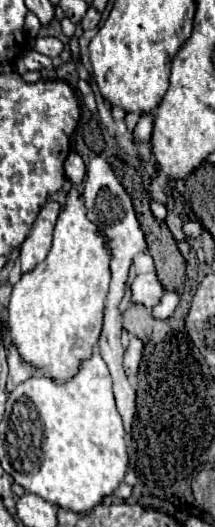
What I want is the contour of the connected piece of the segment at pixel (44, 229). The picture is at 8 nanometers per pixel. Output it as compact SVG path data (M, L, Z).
M52 201L52 203L46 203L42 207L40 215L36 217L30 237L20 247L22 273L32 271L40 261L46 259L50 245L52 245L52 231L54 231L58 211L60 211L60 203Z

